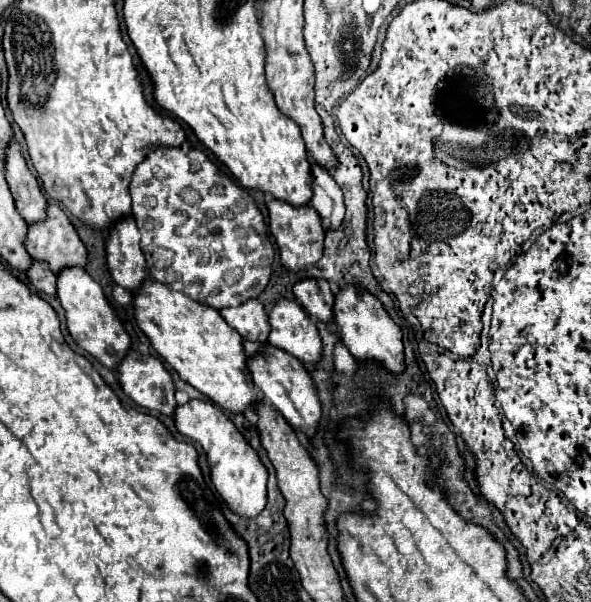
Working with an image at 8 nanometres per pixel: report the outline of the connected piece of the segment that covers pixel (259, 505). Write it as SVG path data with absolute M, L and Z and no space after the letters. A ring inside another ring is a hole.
M191 399L189 403L179 405L175 409L173 419L181 435L199 441L205 449L211 465L213 485L229 503L229 507L241 517L255 517L257 513L261 513L267 503L267 469L261 463L255 449L233 425L233 421L217 405L201 399Z

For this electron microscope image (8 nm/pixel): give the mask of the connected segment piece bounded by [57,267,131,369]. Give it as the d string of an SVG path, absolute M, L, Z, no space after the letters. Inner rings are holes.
M65 267L57 273L57 299L61 307L65 309L65 319L67 319L67 329L73 337L73 341L91 353L101 365L107 369L115 369L121 357L131 347L131 339L125 333L121 321L113 313L111 305L107 303L101 285L89 277L89 273L83 267Z

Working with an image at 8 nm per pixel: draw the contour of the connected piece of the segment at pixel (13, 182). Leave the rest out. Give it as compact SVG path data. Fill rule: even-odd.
M15 139L5 149L5 169L7 169L5 177L7 177L9 189L15 199L15 207L21 213L21 217L27 223L41 221L41 217L45 215L47 200L40 184L29 171L23 151L19 149L19 143Z

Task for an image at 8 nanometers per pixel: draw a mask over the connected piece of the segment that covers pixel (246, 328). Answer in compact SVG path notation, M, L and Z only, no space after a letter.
M245 301L239 307L225 307L219 311L221 317L227 321L229 327L233 327L243 339L265 343L269 337L269 323L265 307L257 301Z

